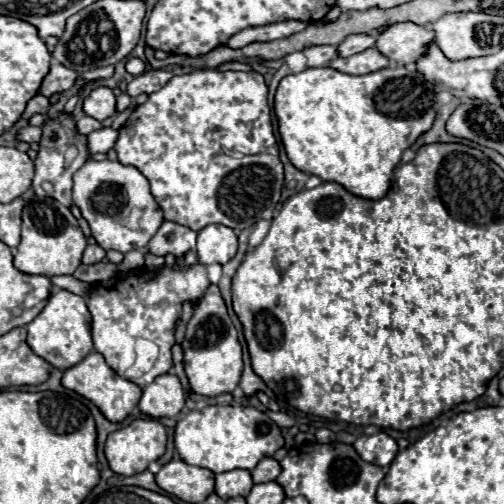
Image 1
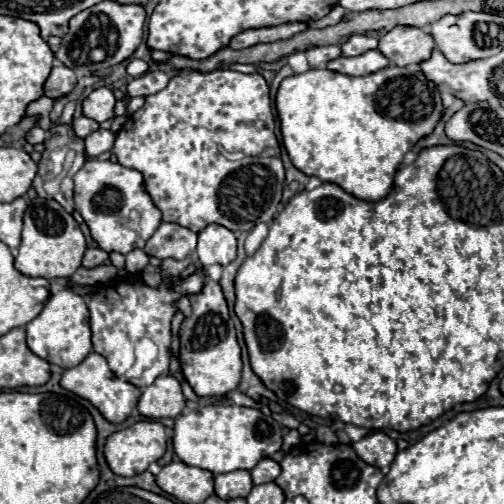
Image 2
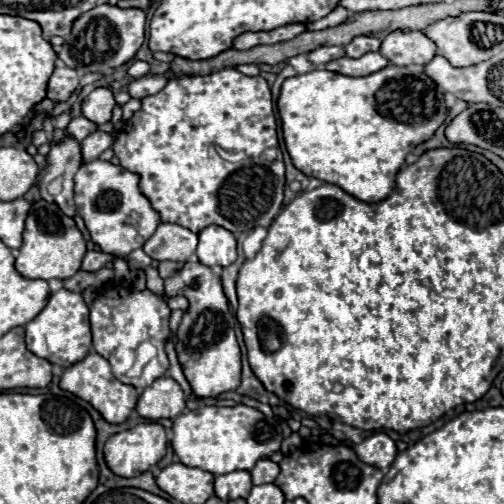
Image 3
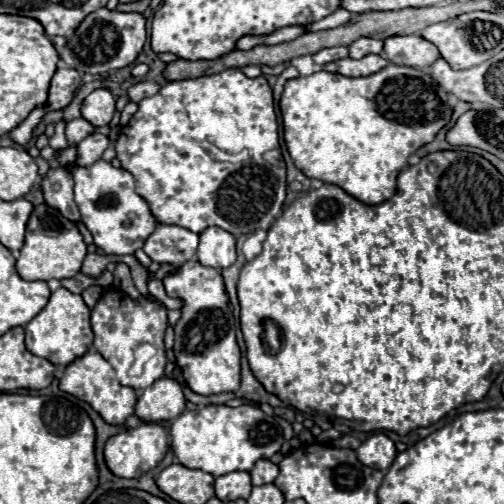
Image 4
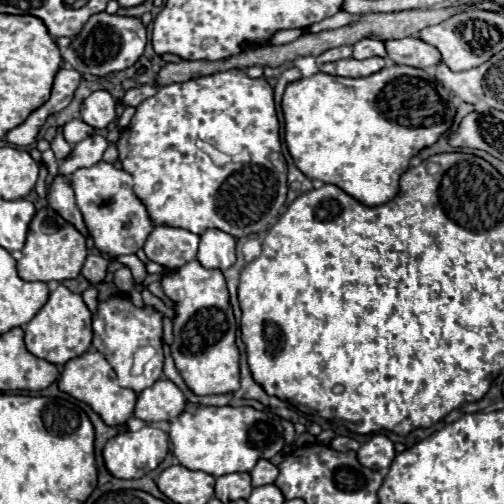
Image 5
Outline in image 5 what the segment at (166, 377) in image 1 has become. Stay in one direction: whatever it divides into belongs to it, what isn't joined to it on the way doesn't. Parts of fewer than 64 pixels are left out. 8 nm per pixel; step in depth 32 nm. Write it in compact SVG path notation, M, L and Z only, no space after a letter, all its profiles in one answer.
M162 378L138 394L134 416L144 420L146 424L170 422L178 414L182 414L184 406L186 400L180 388L172 380Z

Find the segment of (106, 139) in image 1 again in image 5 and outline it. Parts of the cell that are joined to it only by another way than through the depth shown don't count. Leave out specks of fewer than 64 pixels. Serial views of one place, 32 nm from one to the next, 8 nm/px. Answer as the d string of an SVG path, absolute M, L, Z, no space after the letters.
M100 134L88 136L80 144L72 146L72 154L60 166L60 174L70 176L74 170L82 166L94 166L98 160L102 160L102 154L106 148L108 148L108 140L104 136Z

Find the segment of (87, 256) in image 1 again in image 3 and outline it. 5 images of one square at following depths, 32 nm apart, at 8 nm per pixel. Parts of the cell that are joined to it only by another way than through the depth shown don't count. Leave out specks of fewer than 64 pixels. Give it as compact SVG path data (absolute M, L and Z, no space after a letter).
M88 250L86 256L84 256L84 262L82 262L82 270L94 272L94 270L106 266L110 260L112 260L112 256L106 254L106 252L100 252L100 250Z

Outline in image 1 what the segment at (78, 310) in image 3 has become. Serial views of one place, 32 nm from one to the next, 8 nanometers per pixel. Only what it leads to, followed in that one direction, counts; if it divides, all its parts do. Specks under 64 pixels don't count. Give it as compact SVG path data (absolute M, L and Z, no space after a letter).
M58 290L48 298L44 310L26 326L28 328L28 346L46 362L58 370L68 370L76 366L86 354L92 352L92 334L90 334L92 316L86 306L86 300L68 290Z

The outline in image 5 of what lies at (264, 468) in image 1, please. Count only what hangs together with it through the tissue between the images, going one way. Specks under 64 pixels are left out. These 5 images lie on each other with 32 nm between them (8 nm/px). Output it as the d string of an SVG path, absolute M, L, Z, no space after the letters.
M258 460L254 470L250 472L252 476L252 486L264 486L264 484L272 484L278 476L278 468L270 462L270 460Z

